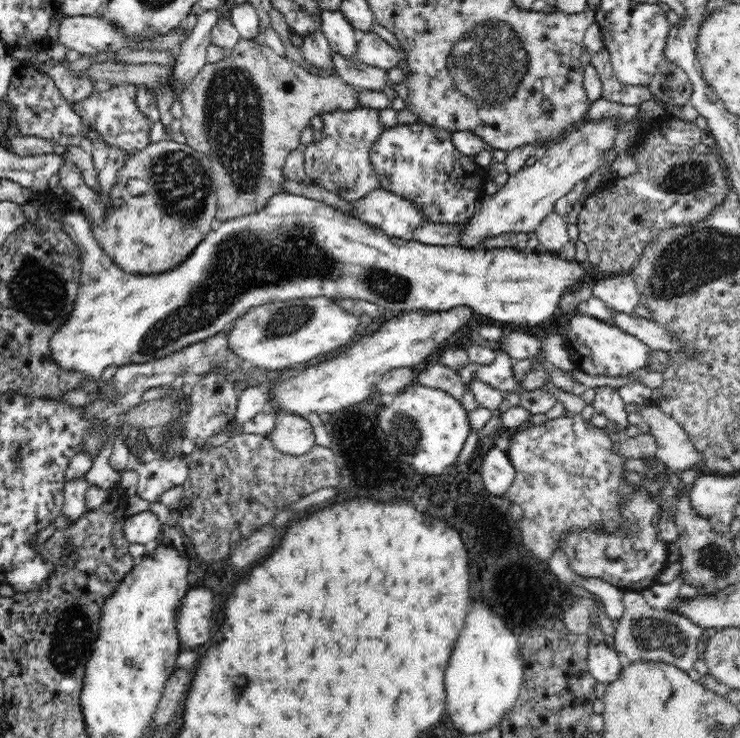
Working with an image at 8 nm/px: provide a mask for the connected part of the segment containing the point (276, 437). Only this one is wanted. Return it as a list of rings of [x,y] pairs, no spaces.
[[[282,413],[273,430],[268,437],[283,454],[302,456],[317,445],[315,428],[304,417]]]

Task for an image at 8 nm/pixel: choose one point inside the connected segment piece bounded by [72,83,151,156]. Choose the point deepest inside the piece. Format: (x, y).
(113, 112)

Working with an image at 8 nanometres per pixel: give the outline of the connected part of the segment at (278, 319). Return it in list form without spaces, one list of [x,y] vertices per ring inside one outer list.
[[[330,298],[293,299],[288,303],[276,302],[252,308],[231,326],[228,344],[232,353],[239,356],[242,361],[251,361],[258,368],[282,371],[299,364],[304,365],[318,356],[328,355],[338,348],[347,347],[357,336],[360,325],[357,311],[344,310]]]

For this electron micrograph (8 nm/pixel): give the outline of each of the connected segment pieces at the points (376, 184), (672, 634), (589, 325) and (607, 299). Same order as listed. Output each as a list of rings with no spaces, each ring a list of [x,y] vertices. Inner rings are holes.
[[[362,105],[352,110],[322,114],[324,128],[320,140],[308,143],[303,151],[303,168],[308,178],[306,182],[322,186],[347,201],[360,200],[373,190],[380,189],[380,179],[370,159],[372,144],[387,129],[380,119],[380,111]]]
[[[624,591],[621,605],[623,611],[620,618],[614,622],[611,646],[625,659],[625,663],[660,660],[658,655],[679,646],[682,637],[678,628],[670,622],[670,615],[668,616],[664,610],[650,610],[650,605],[644,600],[642,591]]]
[[[576,315],[566,326],[566,346],[576,367],[590,375],[626,376],[648,372],[648,357],[653,351],[647,344],[623,332],[615,325],[608,325],[592,316]]]
[[[630,272],[599,280],[592,287],[593,296],[602,300],[613,312],[634,315],[636,309],[643,305],[643,298]]]

